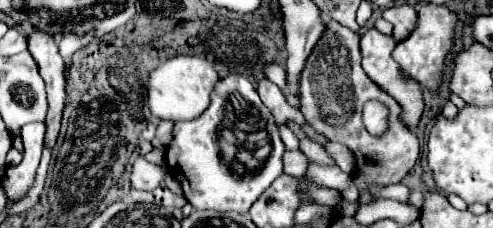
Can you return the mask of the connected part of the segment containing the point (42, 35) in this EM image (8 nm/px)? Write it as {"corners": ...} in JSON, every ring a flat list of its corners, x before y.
{"corners":[[30,28,26,30,26,42,28,42,28,52,36,60,40,68,40,76,46,82,46,92,48,92,48,118,46,118,46,144,52,148,56,144,56,136,60,130,60,116,64,108,64,62,58,54,58,46,54,42,54,36,46,30]]}

